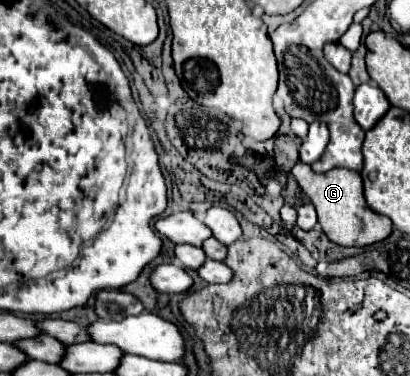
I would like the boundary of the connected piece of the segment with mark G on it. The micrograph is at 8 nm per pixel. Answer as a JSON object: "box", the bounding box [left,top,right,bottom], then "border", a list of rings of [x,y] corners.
{"box":[291,163,393,247],"border":[[[295,163],[291,169],[295,181],[299,183],[301,191],[311,199],[319,225],[323,233],[337,245],[343,247],[367,247],[387,239],[393,231],[393,225],[387,217],[373,213],[363,197],[363,179],[357,171],[351,169],[333,169],[327,173],[315,173],[305,163]]]}

